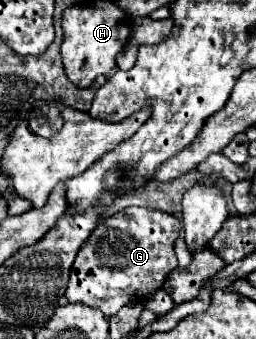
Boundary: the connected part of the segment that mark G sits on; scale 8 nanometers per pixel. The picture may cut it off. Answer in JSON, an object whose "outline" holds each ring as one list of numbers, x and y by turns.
{"outline":[[125,208,109,218,105,218,87,242,83,242,67,286,67,300,81,302,99,308,105,318,117,314,123,306,145,298,147,294,159,290,167,274,177,268,177,256,173,252,173,242,179,236,179,222,175,216,163,210]]}

